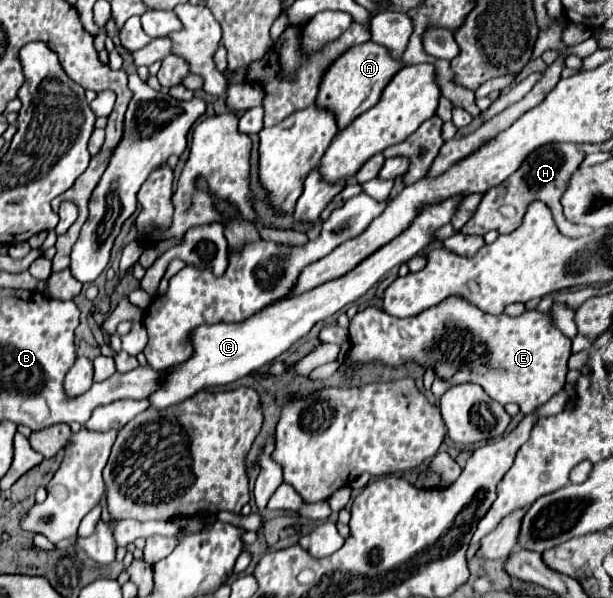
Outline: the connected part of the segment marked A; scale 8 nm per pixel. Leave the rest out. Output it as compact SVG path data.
M373 41L353 45L345 53L341 53L321 75L319 91L315 105L323 111L329 111L335 115L339 131L345 129L355 117L371 109L379 97L385 85L391 81L391 77L401 69L401 61L389 57L389 51L383 45L377 45Z

